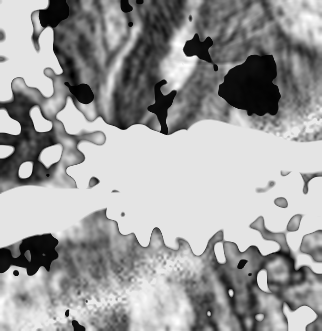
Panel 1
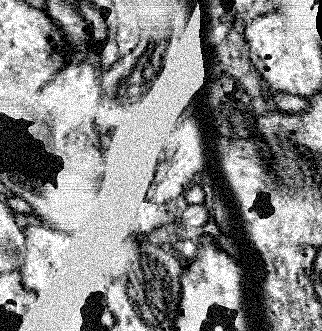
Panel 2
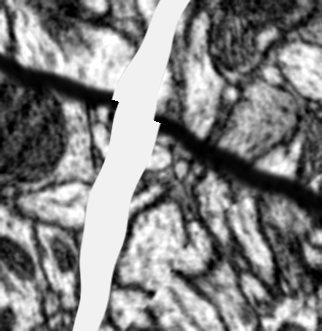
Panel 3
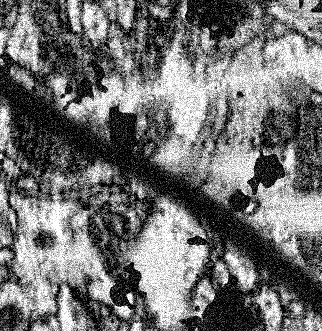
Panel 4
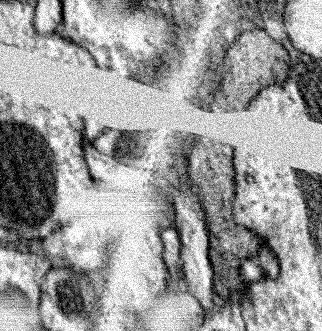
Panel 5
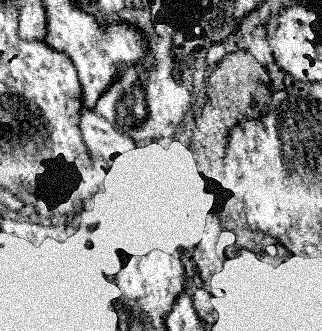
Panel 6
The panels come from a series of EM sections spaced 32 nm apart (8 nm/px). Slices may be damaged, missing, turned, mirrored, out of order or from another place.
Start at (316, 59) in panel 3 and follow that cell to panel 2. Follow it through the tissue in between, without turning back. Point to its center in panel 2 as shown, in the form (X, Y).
(290, 58)

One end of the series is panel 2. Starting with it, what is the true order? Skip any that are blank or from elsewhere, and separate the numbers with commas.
2, 1, 4, 6, 5, 3

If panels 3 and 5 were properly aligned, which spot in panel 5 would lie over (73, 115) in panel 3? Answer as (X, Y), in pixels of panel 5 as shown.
(62, 147)

